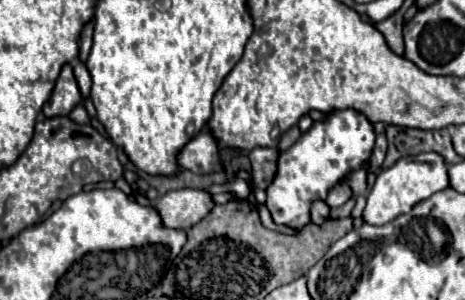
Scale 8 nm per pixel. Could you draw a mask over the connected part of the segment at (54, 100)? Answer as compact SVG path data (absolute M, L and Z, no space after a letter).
M64 65L62 73L58 77L58 83L50 95L50 99L44 103L42 111L46 117L62 117L68 115L78 103L82 103L82 95L78 89L78 83L72 73L72 65Z

